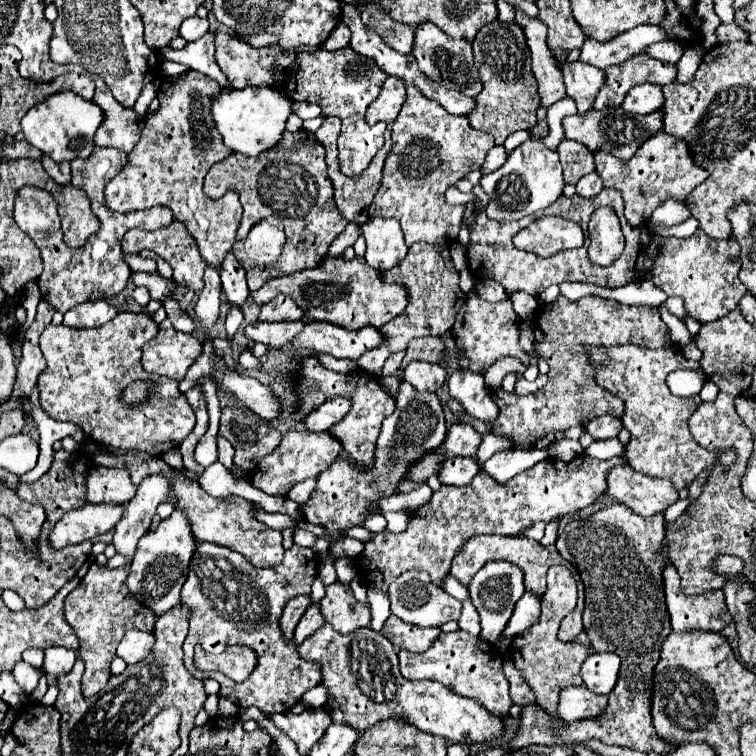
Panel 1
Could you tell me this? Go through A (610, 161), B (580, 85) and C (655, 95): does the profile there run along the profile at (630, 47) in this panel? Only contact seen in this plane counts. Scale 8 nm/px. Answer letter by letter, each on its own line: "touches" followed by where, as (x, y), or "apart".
A: apart
B: touches (590, 64)
C: apart

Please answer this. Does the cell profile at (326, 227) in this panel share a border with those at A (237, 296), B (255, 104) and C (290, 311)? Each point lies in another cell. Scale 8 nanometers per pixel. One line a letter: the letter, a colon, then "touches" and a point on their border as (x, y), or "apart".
A: touches (243, 269)
B: touches (258, 153)
C: apart

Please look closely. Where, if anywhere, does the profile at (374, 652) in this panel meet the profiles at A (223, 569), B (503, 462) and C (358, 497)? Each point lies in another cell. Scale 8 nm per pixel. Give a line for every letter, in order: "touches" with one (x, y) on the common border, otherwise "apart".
A: touches (309, 662)
B: apart
C: apart

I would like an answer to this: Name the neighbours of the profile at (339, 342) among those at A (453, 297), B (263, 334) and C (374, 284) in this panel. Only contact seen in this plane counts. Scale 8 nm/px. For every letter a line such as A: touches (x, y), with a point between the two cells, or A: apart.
A: touches (375, 347)
B: touches (297, 335)
C: touches (342, 325)

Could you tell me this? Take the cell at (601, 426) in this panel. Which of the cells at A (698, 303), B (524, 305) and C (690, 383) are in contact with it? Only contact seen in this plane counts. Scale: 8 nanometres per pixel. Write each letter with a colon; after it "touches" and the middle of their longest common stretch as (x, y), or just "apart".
A: apart
B: apart
C: apart

